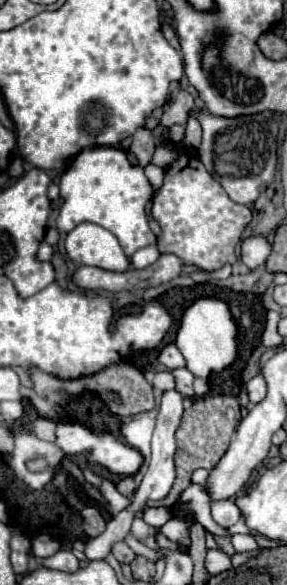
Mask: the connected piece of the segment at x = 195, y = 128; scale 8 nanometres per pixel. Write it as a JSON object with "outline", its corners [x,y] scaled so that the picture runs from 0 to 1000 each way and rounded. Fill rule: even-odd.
{"outline":[[[669,197],[669,200],[655,203],[655,214],[648,214],[648,231],[641,231],[641,241],[648,241],[669,255],[683,255],[683,251],[697,248],[697,231],[704,231],[697,207]]]}

